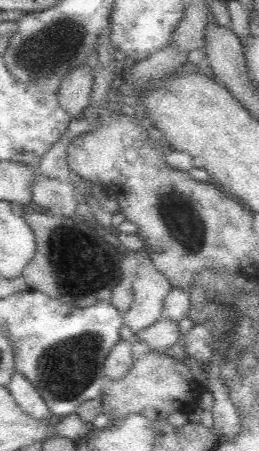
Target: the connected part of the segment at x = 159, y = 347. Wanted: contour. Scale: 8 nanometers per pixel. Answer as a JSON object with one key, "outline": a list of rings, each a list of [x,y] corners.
{"outline":[[[161,318],[157,324],[151,324],[147,330],[143,330],[141,334],[135,334],[131,340],[149,346],[151,352],[165,354],[169,348],[173,348],[175,344],[179,344],[181,338],[183,336],[181,336],[179,324],[175,324],[173,320]]]}

